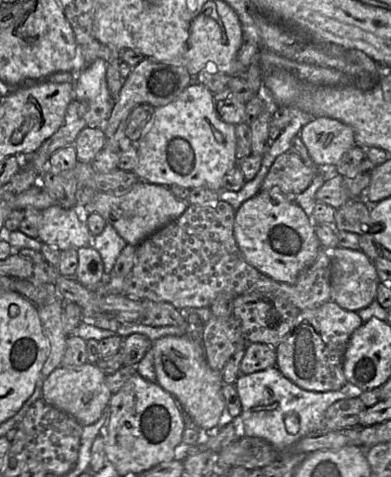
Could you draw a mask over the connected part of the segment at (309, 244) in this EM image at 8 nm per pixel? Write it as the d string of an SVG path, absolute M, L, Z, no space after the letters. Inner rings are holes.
M277 187L269 191L260 190L235 211L233 236L248 264L276 281L289 284L295 283L299 274L314 262L321 247L315 228L303 209L295 201L284 196Z

